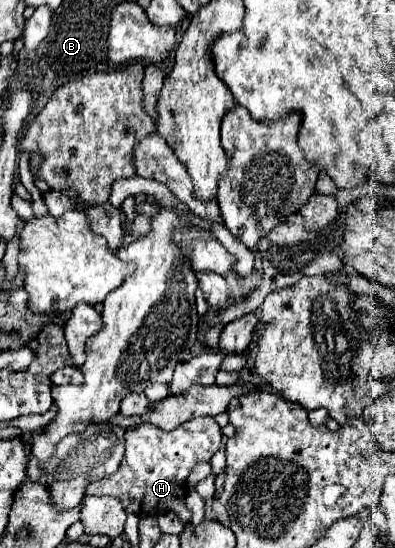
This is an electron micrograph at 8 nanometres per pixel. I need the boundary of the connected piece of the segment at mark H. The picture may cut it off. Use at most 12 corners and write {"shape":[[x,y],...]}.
{"shape":[[213,417],[139,423],[121,467],[87,495],[187,523],[187,475],[221,445]]}

